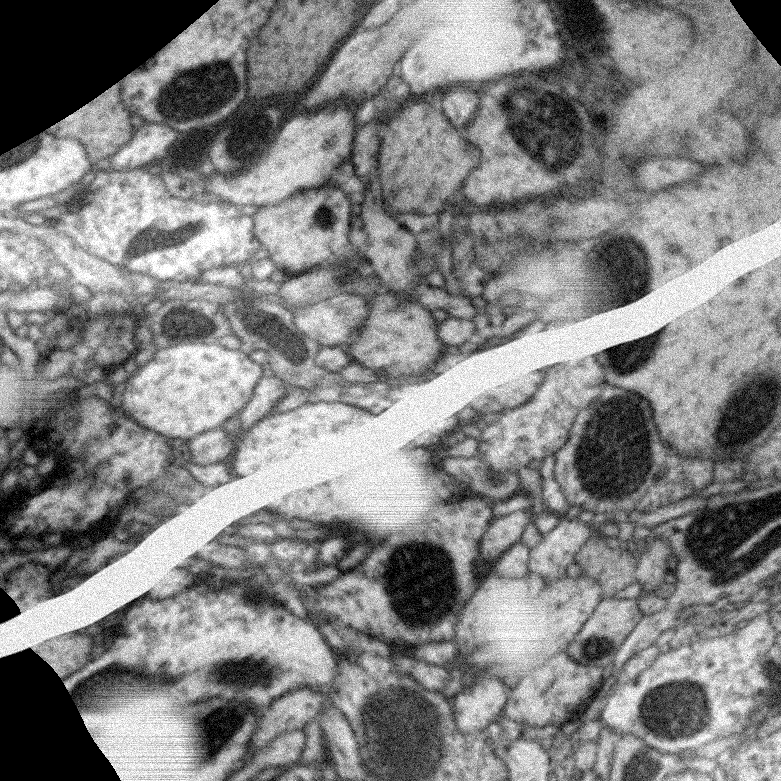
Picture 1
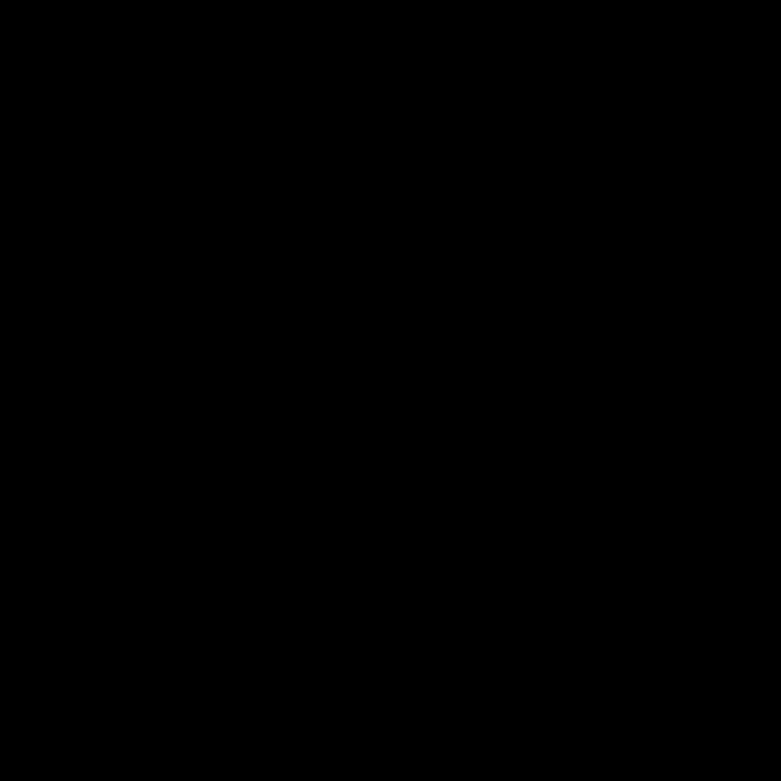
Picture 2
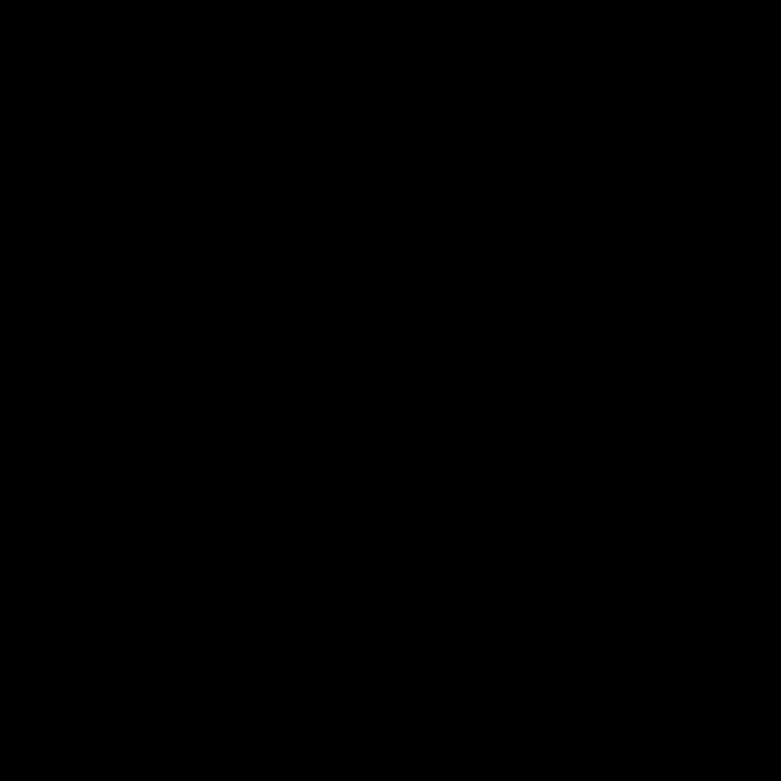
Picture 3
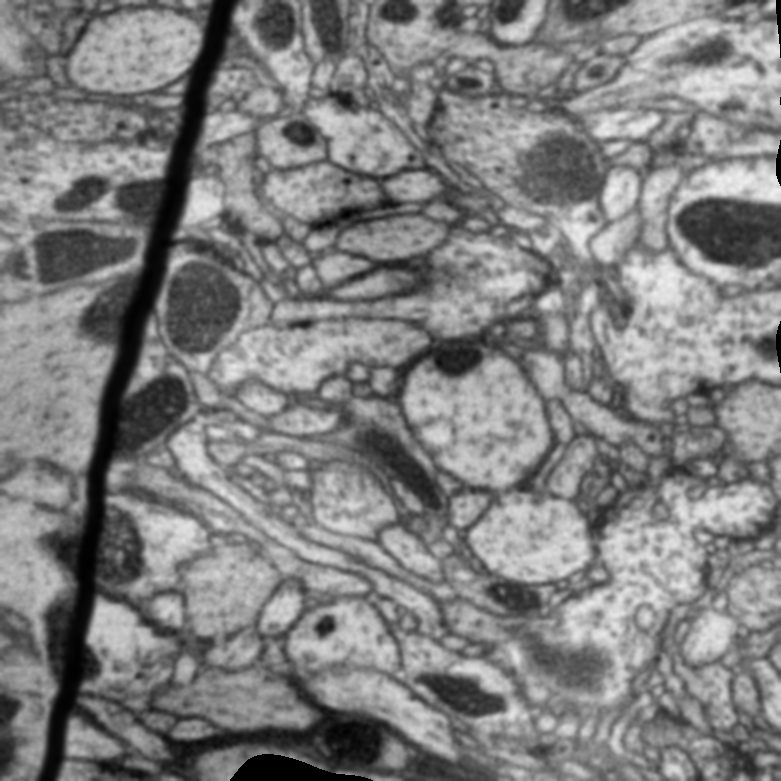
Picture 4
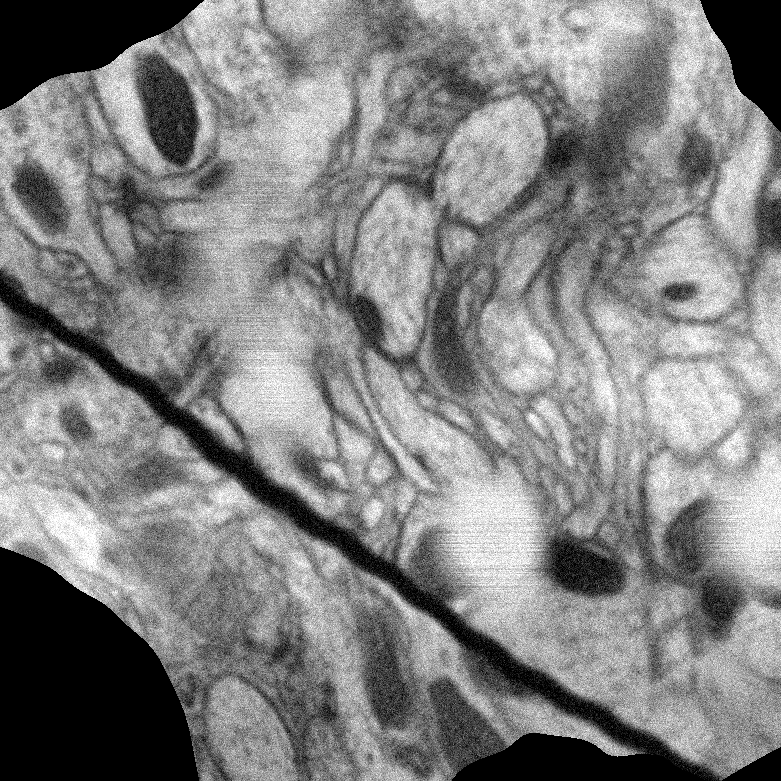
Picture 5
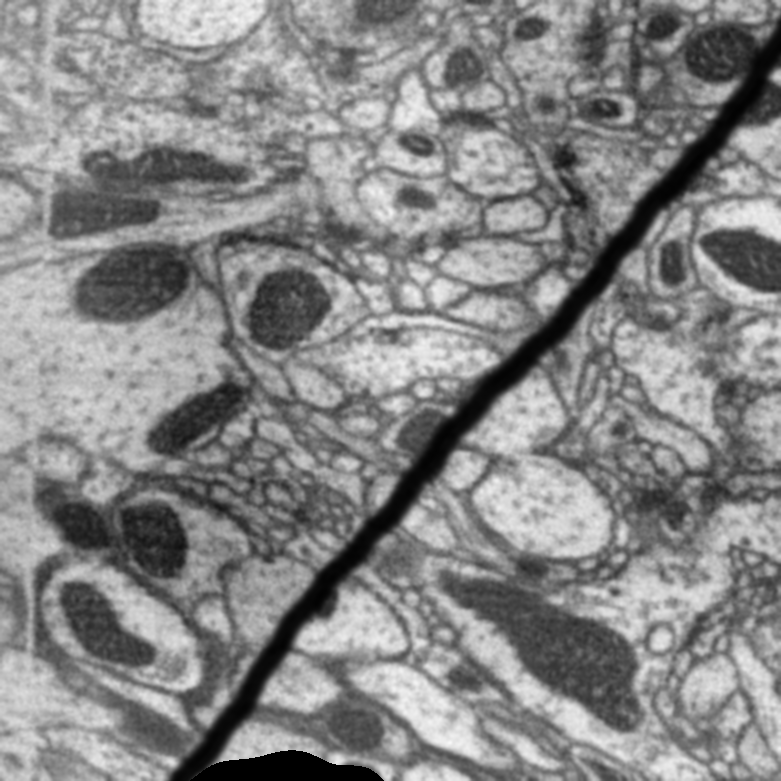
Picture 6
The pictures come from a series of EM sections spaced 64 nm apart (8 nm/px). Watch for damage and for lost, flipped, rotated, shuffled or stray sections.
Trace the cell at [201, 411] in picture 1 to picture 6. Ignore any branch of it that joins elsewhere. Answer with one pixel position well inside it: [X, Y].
[553, 510]

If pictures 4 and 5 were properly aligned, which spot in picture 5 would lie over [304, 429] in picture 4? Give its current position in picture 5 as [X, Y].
[502, 426]

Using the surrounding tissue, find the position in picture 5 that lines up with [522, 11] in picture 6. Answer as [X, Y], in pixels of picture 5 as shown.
[68, 448]

